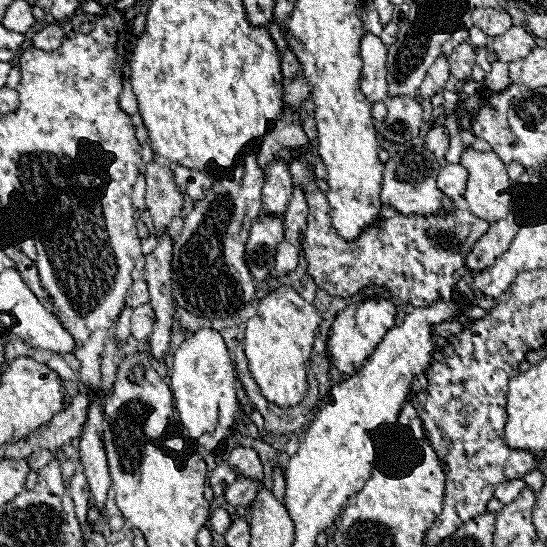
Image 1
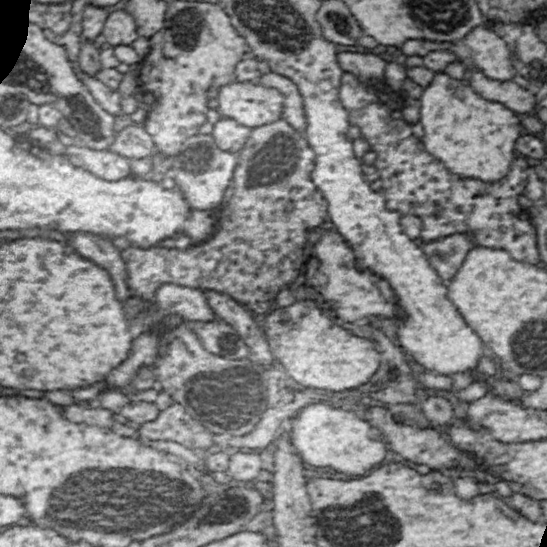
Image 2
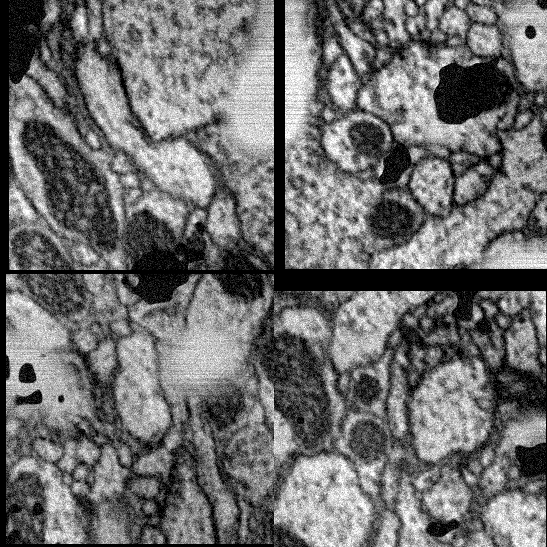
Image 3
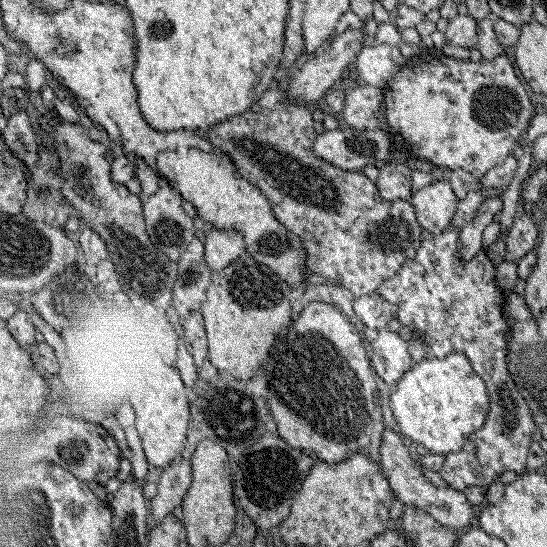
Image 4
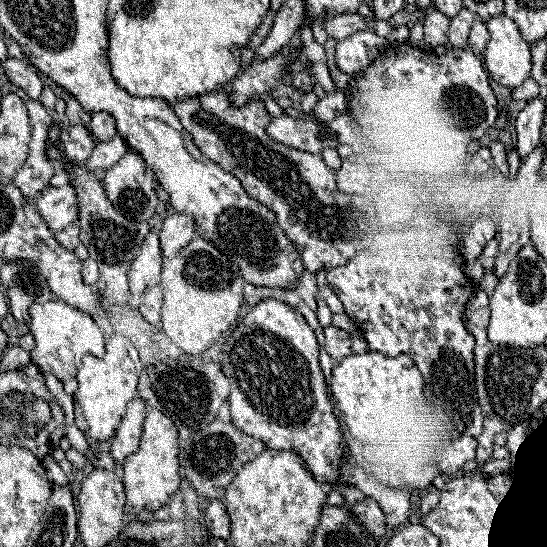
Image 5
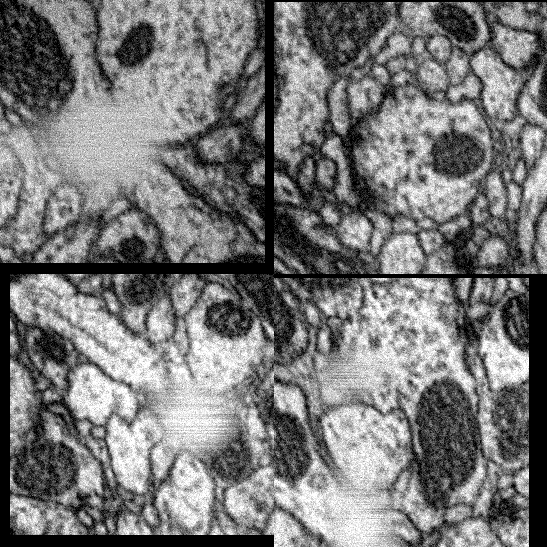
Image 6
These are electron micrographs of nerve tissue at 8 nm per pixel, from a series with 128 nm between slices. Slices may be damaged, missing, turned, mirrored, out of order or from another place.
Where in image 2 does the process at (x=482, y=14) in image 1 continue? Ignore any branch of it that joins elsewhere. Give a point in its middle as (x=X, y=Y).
(x=93, y=22)

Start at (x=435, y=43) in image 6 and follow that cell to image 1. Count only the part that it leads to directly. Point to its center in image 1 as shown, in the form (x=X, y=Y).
(x=545, y=26)

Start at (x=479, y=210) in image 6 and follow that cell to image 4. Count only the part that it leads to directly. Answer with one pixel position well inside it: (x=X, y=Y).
(x=471, y=235)

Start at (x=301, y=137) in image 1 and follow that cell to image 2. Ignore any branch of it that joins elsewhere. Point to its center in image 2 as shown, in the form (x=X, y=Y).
(x=101, y=251)

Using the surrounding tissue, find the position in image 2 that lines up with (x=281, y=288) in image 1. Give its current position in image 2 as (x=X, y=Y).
(x=262, y=325)

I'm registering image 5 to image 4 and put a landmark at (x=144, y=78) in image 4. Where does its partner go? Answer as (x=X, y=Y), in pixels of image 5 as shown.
(x=119, y=48)

